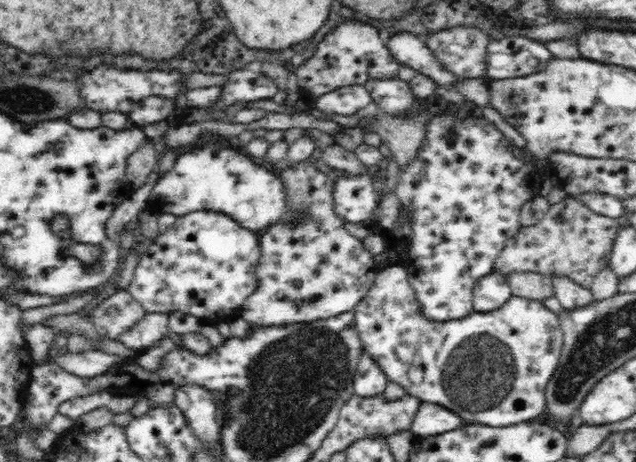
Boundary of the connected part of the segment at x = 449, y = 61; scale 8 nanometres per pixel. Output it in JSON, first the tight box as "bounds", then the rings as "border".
{"bounds":[424,26,490,79],"border":[[[457,26],[424,38],[444,70],[463,79],[485,78],[490,38],[477,26]]]}

